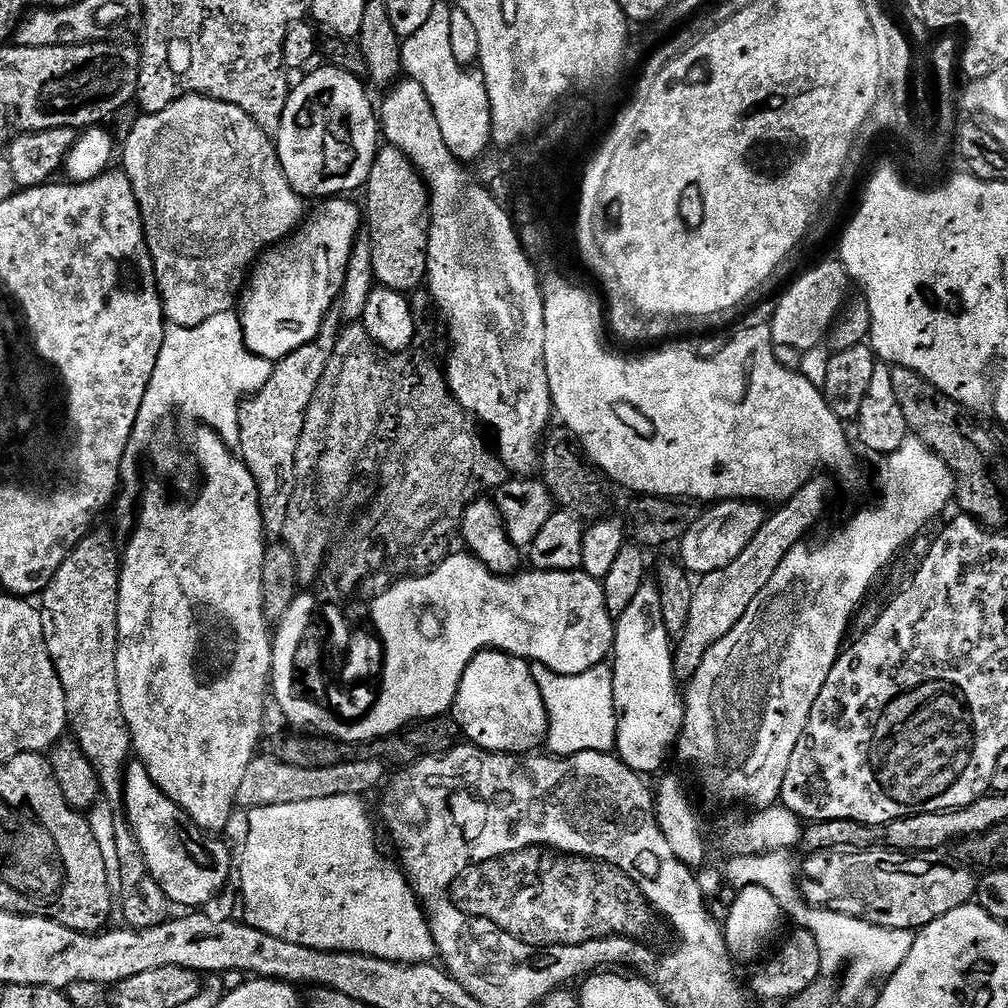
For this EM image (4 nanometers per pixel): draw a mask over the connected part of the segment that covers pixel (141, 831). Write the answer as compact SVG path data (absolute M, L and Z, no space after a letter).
M139 762L129 763L124 774L123 811L145 856L149 874L174 903L184 910L200 910L203 909L200 908L203 904L210 903L219 894L220 887L227 882L230 872L205 856L197 841L196 825L192 823L192 819L148 777L148 772Z

